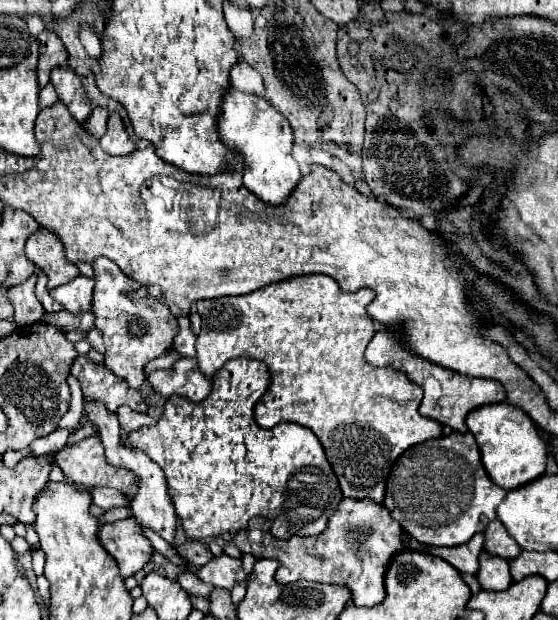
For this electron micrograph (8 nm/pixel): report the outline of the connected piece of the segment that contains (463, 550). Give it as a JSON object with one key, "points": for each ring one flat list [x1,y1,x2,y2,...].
{"points":[[476,533,468,543,464,545,456,545,456,547,426,547,422,543,416,543,416,539,410,537,410,549,412,551,422,551,428,549,428,553,442,557,444,561,448,561,452,567,456,567,460,573,476,573,480,563,478,563,478,555,484,547,484,533]]}

